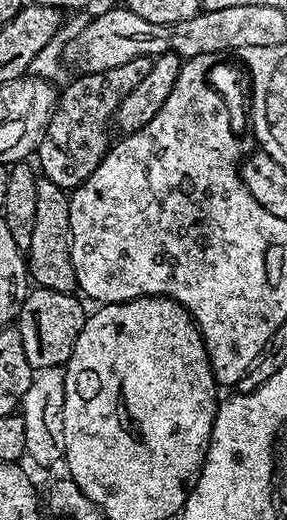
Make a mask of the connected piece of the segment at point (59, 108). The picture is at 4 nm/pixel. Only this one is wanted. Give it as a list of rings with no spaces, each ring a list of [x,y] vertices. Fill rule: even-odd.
[[[151,56],[132,57],[132,61],[124,61],[124,65],[116,65],[116,69],[104,69],[100,73],[79,74],[63,91],[57,92],[54,100],[54,111],[38,143],[36,152],[37,166],[42,166],[41,174],[63,189],[73,189],[87,179],[100,165],[106,156],[106,126],[111,126],[120,101],[148,77]]]

